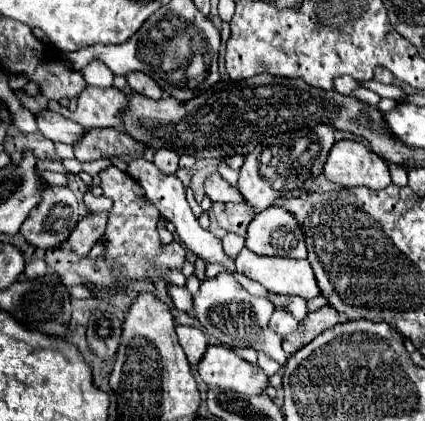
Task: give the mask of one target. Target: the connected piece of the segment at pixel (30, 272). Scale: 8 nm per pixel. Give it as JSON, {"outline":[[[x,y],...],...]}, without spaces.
{"outline":[[[31,260],[27,266],[25,266],[25,272],[23,272],[23,276],[27,278],[27,280],[37,280],[37,278],[41,278],[41,276],[45,276],[47,274],[47,268],[45,268],[45,262],[43,260]]]}

